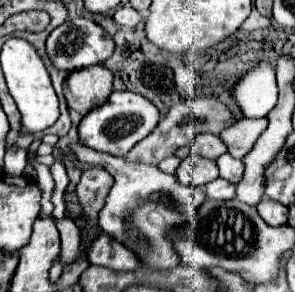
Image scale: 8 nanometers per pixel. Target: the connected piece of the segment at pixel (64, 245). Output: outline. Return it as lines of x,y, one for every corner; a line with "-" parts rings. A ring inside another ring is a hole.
65,218
63,222
55,222
61,232
61,260
63,264
73,264
79,258
79,228
71,218

